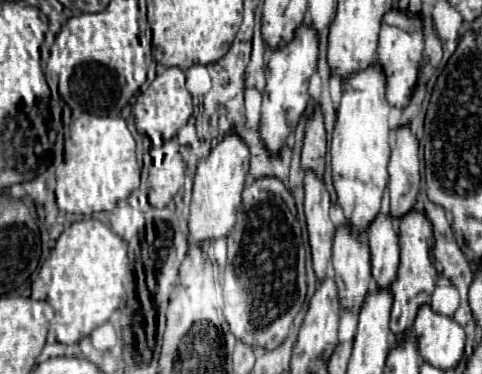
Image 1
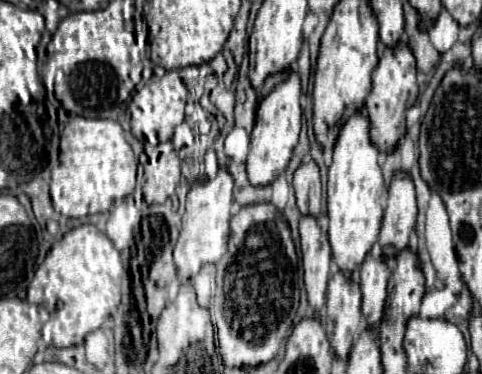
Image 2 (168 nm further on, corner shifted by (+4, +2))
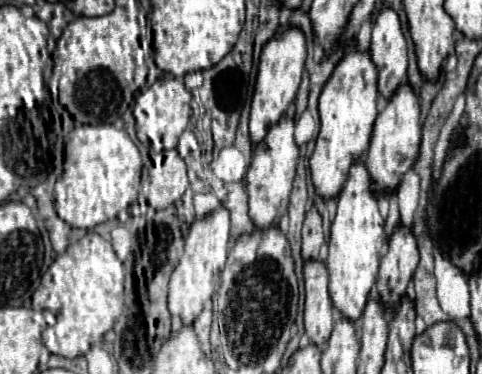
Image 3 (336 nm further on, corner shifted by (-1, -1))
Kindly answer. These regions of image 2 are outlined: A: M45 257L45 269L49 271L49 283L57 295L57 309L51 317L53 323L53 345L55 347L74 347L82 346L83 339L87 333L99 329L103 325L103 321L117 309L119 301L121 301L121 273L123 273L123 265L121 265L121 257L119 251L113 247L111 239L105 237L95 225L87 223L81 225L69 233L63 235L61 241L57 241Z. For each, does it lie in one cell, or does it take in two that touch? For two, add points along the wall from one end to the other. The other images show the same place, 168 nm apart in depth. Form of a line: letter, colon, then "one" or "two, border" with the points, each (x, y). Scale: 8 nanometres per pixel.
A: one

